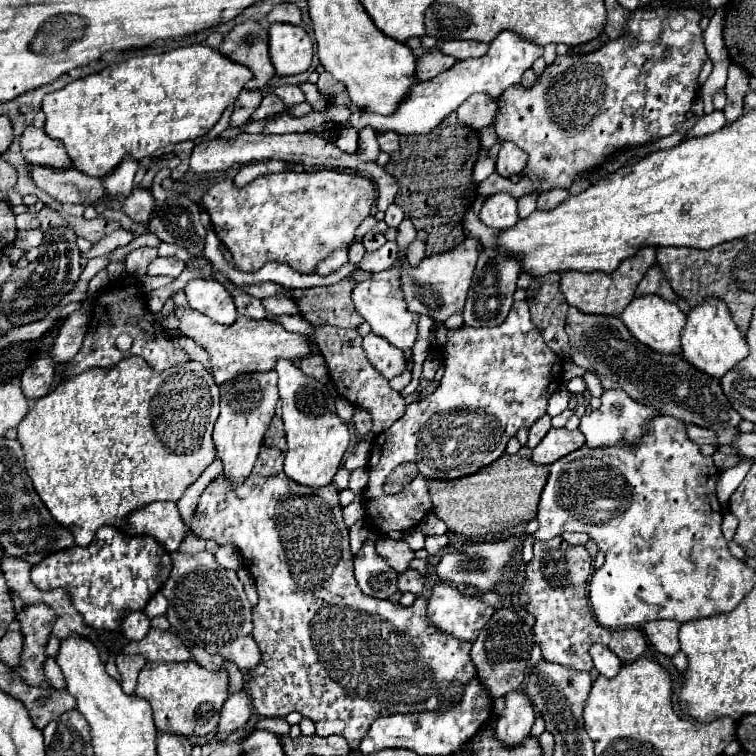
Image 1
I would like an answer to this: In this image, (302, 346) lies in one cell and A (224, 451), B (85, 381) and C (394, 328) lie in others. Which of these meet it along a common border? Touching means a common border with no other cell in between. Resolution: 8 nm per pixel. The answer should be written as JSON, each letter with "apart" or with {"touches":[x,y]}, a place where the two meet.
{"A":{"touches":[245,373]},"B":{"touches":[212,376]},"C":"apart"}

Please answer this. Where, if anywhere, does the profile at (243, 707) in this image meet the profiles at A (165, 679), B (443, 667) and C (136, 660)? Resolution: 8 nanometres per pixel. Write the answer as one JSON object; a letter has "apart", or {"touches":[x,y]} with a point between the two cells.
{"A":{"touches":[220,714]},"B":{"touches":[250,699]},"C":"apart"}

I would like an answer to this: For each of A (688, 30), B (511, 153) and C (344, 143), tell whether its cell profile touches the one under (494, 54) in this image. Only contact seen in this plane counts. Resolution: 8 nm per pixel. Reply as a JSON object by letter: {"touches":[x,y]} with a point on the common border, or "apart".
{"A":{"touches":[507,88]},"B":"apart","C":{"touches":[352,126]}}

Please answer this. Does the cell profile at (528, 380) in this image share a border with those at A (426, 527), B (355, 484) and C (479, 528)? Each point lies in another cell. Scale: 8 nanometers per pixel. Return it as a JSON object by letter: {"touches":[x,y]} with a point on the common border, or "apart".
{"A":{"touches":[423,517]},"B":{"touches":[367,482]},"C":{"touches":[455,478]}}

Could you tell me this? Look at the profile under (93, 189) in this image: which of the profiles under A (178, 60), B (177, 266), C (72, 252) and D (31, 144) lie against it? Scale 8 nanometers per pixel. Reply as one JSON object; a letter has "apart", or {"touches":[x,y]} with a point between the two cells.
{"A":{"touches":[84,172]},"B":"apart","C":"apart","D":{"touches":[49,166]}}

